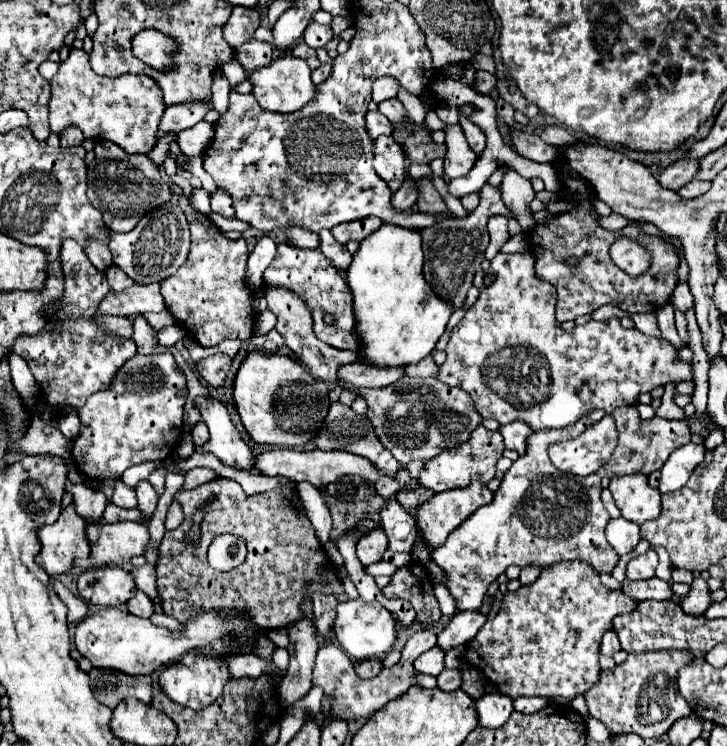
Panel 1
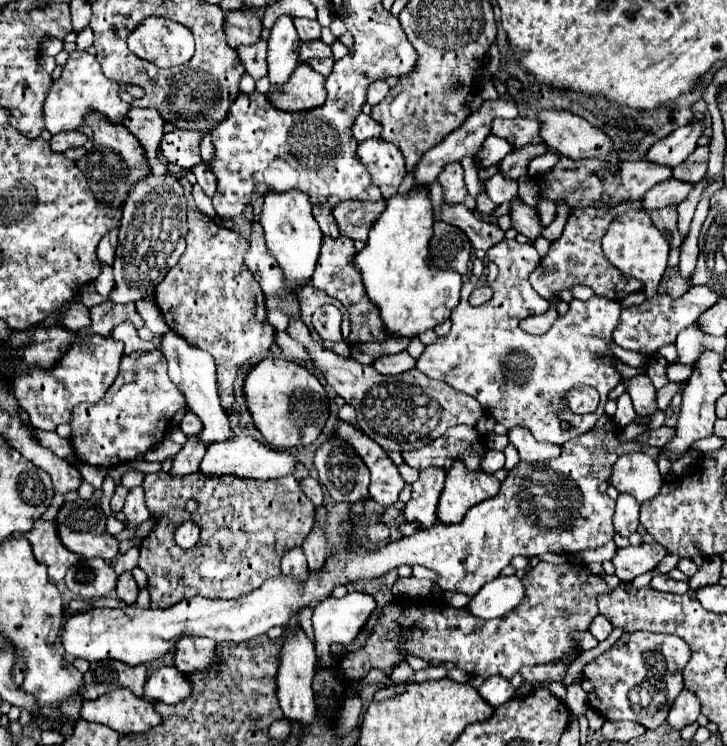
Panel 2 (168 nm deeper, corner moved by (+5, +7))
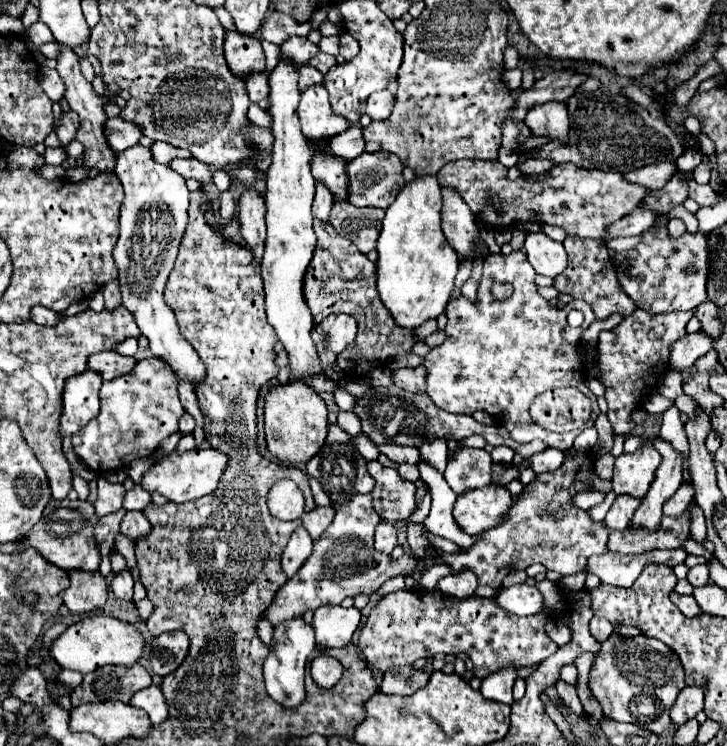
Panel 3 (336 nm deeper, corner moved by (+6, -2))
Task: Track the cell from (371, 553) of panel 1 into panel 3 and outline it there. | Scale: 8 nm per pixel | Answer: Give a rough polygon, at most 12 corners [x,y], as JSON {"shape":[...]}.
{"shape":[[388,522],[376,526],[376,544],[382,554],[390,554],[398,538],[396,528]]}

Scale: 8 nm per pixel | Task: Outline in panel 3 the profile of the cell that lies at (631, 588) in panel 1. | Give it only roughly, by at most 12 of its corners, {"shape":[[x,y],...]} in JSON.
{"shape":[[672,592],[670,600],[684,616],[694,618],[702,614],[694,596],[680,596]]}

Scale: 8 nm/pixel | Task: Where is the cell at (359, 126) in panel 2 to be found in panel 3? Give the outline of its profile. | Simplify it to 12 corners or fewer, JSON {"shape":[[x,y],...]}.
{"shape":[[350,126],[322,148],[322,156],[352,160],[364,152],[362,126]]}

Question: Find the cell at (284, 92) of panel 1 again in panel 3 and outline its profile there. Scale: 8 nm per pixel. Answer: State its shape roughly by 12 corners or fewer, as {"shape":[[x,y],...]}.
{"shape":[[322,84],[302,94],[298,118],[304,136],[332,138],[350,126],[334,114]]}

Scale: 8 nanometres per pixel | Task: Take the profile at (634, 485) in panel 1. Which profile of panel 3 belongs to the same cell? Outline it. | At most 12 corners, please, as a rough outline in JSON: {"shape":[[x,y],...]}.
{"shape":[[652,444],[614,462],[614,492],[644,498],[662,456]]}

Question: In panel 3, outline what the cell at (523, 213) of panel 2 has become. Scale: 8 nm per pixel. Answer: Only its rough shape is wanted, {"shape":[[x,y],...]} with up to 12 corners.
{"shape":[[528,234],[524,250],[536,274],[556,278],[568,266],[564,246]]}

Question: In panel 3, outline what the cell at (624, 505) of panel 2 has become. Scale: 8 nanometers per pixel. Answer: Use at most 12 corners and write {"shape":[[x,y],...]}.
{"shape":[[616,496],[604,518],[608,530],[626,530],[636,498]]}

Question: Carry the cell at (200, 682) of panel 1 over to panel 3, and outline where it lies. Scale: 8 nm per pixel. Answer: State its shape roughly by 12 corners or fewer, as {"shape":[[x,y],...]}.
{"shape":[[158,686],[140,690],[130,700],[142,708],[152,724],[168,718]]}

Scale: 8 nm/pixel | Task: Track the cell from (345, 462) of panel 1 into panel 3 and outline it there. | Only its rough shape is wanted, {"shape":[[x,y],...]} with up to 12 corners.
{"shape":[[220,450],[174,452],[140,486],[172,502],[212,494],[226,470]]}

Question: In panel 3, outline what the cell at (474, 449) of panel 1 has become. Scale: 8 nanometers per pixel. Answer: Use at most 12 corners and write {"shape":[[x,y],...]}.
{"shape":[[386,442],[376,448],[396,464],[418,464],[414,446]]}

